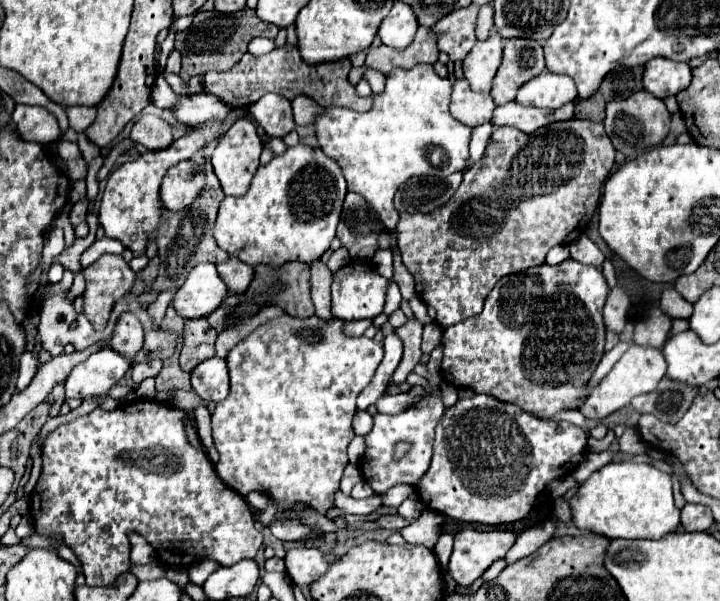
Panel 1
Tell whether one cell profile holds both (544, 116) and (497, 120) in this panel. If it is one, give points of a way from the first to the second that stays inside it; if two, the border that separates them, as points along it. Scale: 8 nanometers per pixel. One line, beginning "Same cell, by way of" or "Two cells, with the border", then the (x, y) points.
Same cell, by way of (524, 111)

